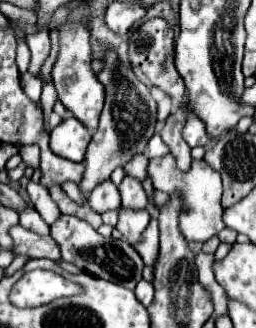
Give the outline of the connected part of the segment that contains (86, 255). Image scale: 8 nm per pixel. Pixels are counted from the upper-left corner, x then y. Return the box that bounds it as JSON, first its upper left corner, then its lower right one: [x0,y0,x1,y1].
[51,215,145,289]

